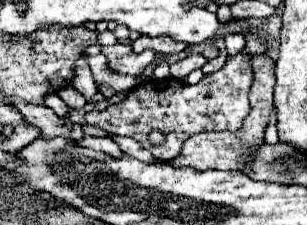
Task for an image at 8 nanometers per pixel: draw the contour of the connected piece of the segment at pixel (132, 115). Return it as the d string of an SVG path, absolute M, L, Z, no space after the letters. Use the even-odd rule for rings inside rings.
M238 52L234 58L230 58L224 64L222 70L214 74L206 74L194 86L174 78L142 82L140 86L128 92L124 102L108 106L104 112L90 110L86 114L86 122L92 126L100 126L102 130L116 136L130 136L138 140L144 148L150 148L158 160L170 160L180 152L182 142L196 132L238 130L250 110L248 104L250 84L252 84L252 70L250 70L248 56L244 52ZM152 128L158 128L160 132L166 134L162 146L152 146L148 142L148 134Z

